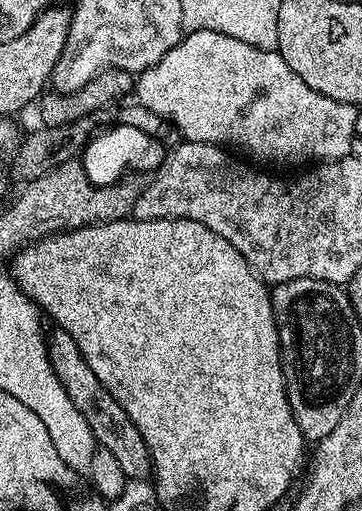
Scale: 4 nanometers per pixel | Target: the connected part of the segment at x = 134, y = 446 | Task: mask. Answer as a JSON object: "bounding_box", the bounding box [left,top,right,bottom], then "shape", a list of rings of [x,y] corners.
{"bounding_box":[47,329,151,479],"shape":[[[54,329],[52,333],[47,345],[53,371],[59,376],[63,388],[67,388],[67,396],[71,396],[75,408],[79,408],[83,420],[87,420],[87,424],[91,424],[91,432],[95,436],[98,447],[111,452],[111,456],[115,456],[119,468],[123,468],[126,479],[148,479],[151,474],[151,459],[147,440],[143,440],[143,436],[139,436],[139,428],[135,428],[135,424],[131,424],[131,416],[127,416],[127,412],[123,412],[123,408],[117,403],[115,396],[111,396],[111,392],[107,392],[107,388],[103,388],[103,384],[99,384],[95,372],[91,372],[84,356],[79,352],[75,340],[71,340],[71,336],[67,336],[67,332],[59,329]]]}

